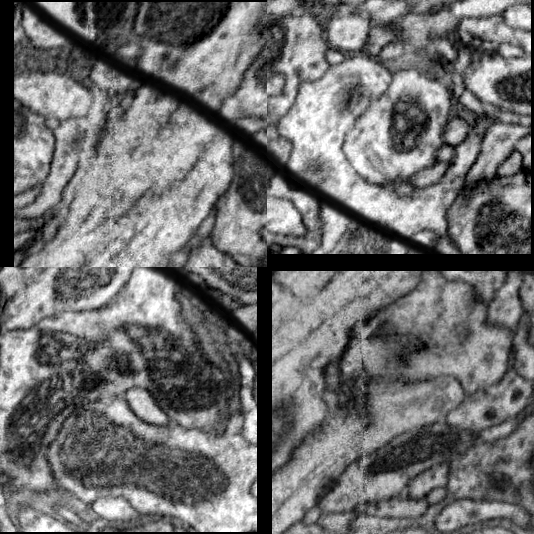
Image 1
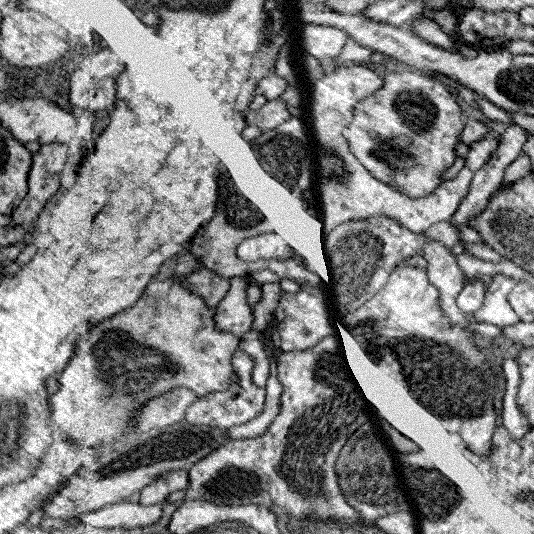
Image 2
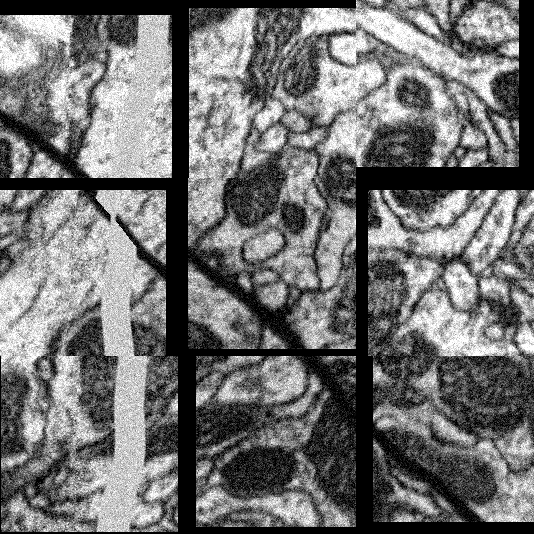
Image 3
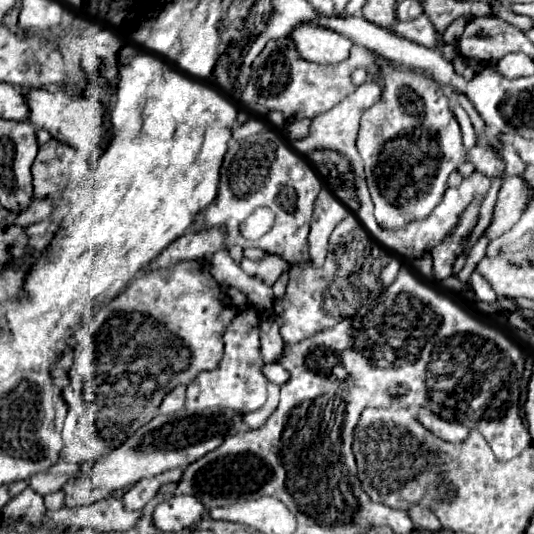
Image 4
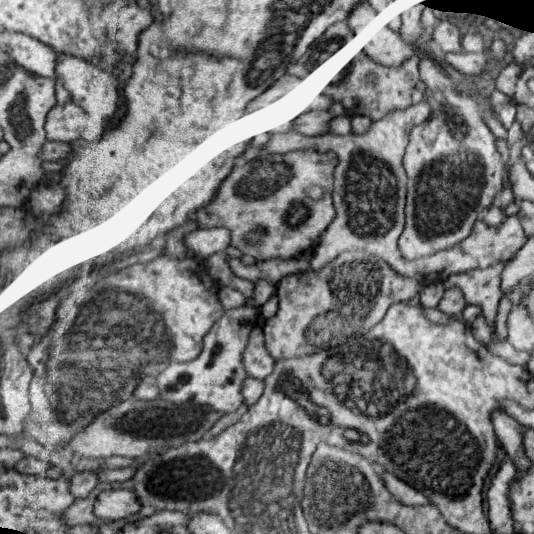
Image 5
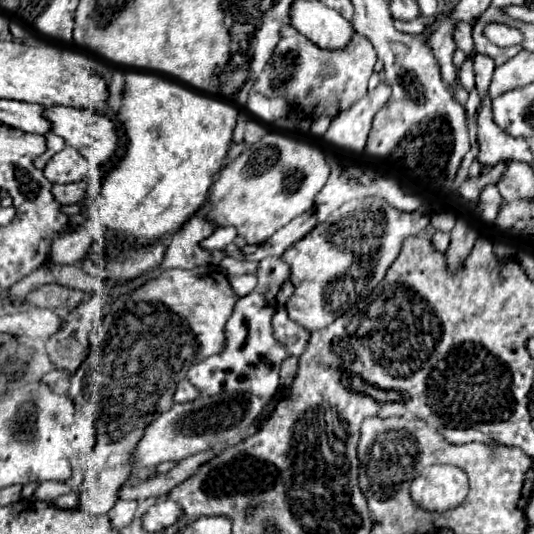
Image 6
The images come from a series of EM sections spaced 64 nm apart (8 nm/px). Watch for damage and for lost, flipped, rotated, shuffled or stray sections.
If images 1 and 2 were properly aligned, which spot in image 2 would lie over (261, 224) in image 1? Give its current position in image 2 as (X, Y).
(242, 244)

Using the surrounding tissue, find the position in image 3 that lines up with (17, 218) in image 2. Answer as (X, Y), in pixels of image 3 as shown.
(6, 210)

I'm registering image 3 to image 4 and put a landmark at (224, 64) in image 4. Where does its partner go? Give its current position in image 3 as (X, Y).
(259, 65)

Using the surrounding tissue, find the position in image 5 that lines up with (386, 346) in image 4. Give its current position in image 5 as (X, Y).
(357, 388)

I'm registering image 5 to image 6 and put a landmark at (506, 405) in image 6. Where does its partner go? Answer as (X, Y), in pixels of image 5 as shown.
(467, 486)

